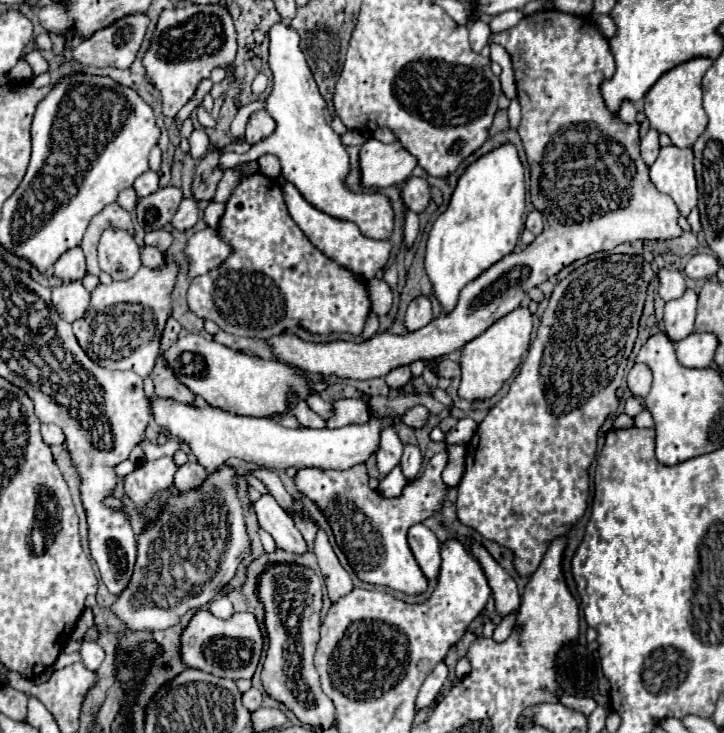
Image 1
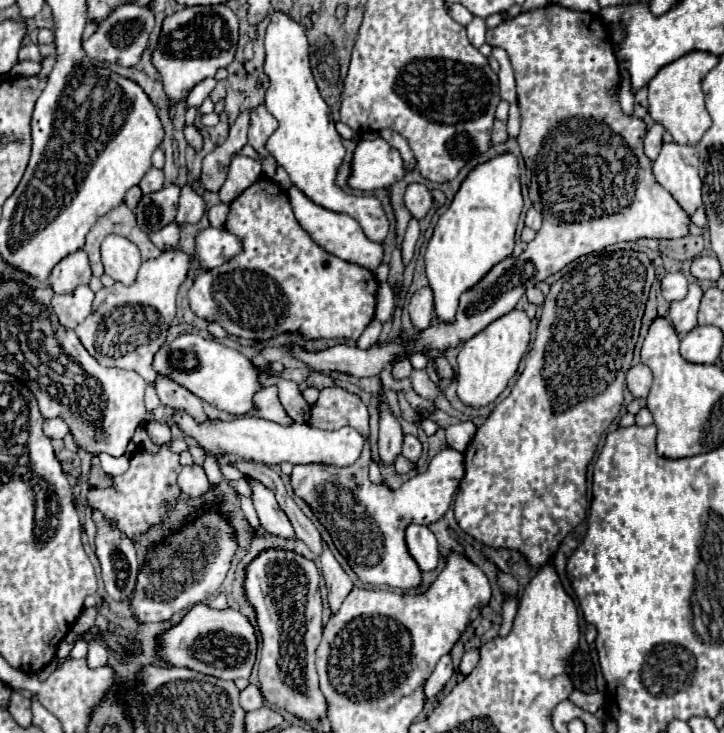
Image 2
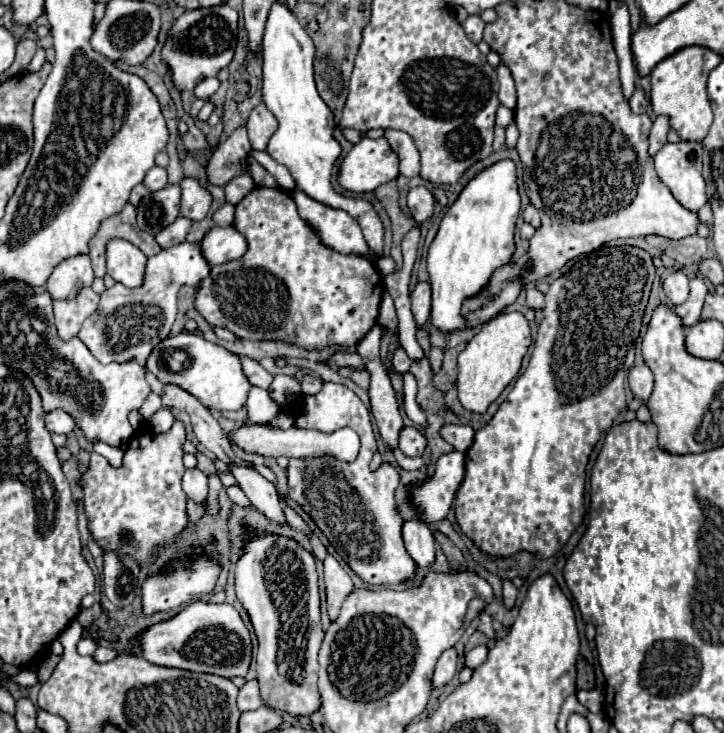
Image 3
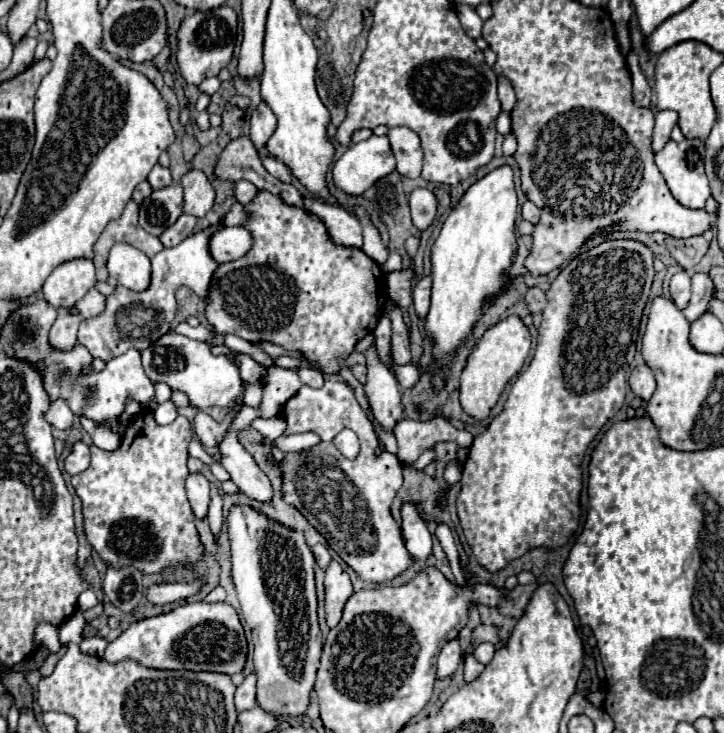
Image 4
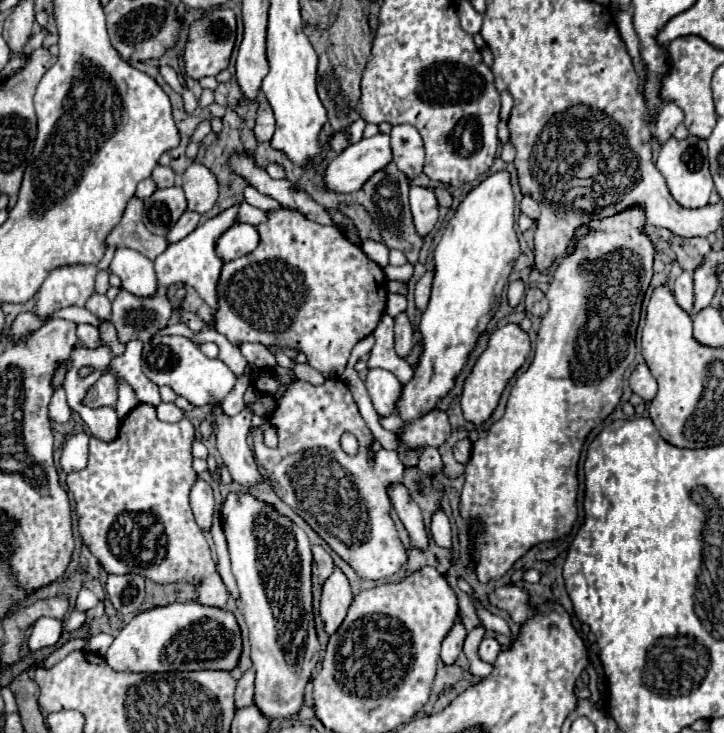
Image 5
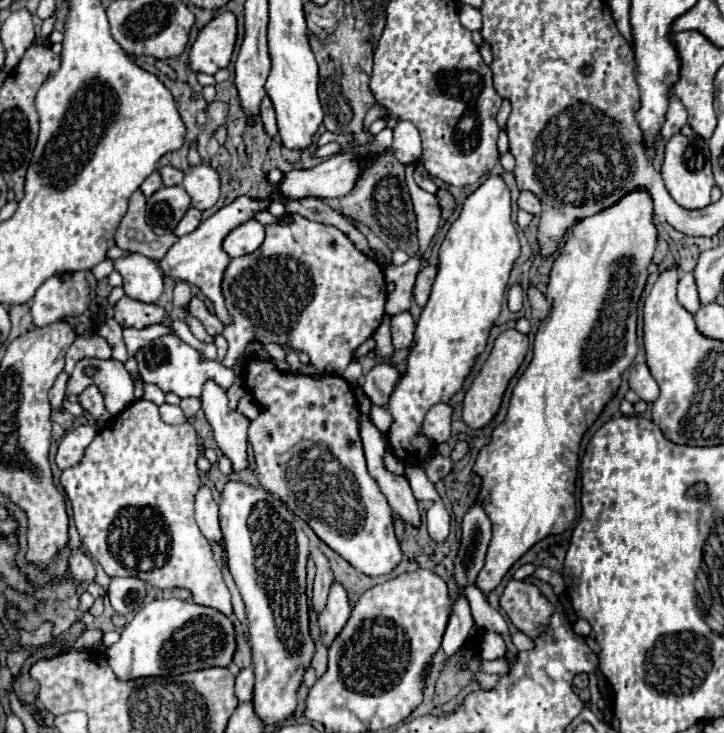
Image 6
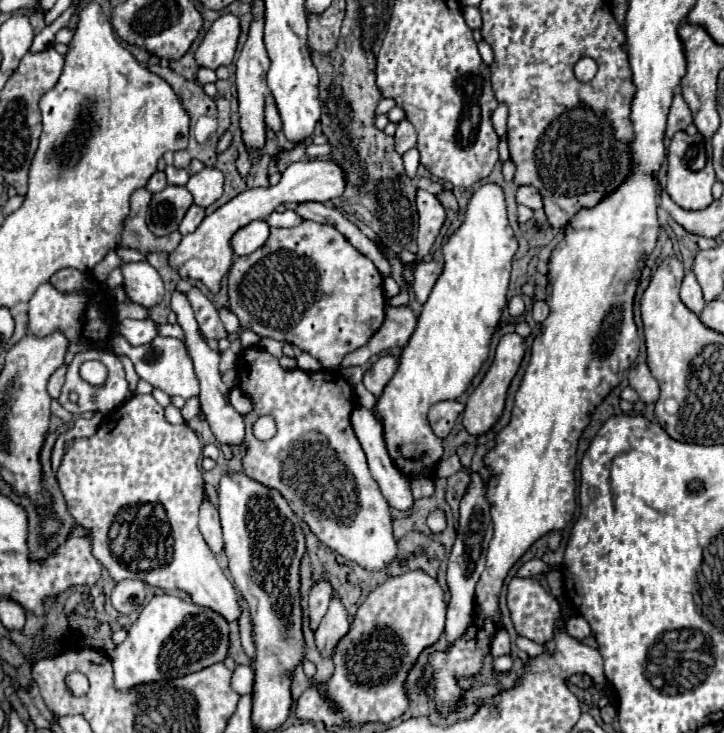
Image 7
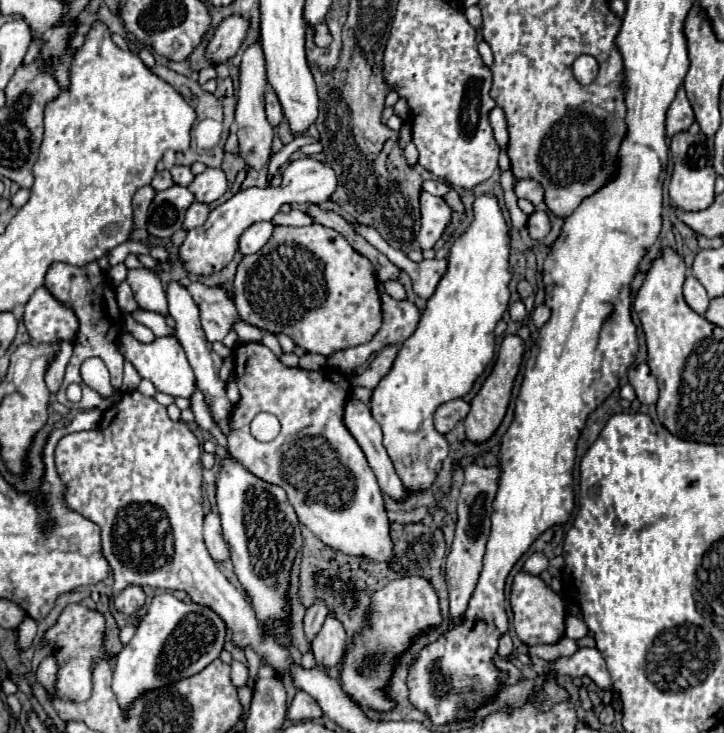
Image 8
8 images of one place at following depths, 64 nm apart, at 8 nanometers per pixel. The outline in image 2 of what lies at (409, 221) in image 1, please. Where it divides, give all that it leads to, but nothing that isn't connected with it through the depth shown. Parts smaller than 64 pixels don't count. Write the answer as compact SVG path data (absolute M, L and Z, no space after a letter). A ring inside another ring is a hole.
M412 218L410 224L408 224L408 230L406 230L406 236L404 236L404 242L402 242L402 260L404 260L404 264L410 264L410 260L414 258L414 248L416 248L418 236L420 236L418 220Z

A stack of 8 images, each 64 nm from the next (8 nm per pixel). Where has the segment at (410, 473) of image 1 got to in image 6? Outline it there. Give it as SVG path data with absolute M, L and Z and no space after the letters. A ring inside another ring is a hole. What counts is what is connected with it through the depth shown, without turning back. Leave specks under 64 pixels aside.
M370 402L370 416L372 416L372 422L374 422L380 430L388 430L388 428L390 428L392 418L390 418L390 414L388 414L386 408L376 406L374 402ZM434 404L422 424L422 430L428 438L432 438L436 444L446 442L450 438L450 422L452 422L452 412L454 408L450 404Z

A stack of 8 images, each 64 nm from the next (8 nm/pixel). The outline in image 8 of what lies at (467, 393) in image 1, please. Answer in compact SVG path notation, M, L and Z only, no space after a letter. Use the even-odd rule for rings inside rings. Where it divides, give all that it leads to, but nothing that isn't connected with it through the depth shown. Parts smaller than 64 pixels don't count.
M506 336L502 340L502 346L500 346L500 352L498 352L498 358L496 358L496 364L494 364L494 370L492 374L486 378L484 386L480 388L480 392L474 396L472 400L472 408L470 408L470 414L466 416L464 420L464 426L466 426L466 438L474 444L480 444L480 442L486 442L488 438L492 438L492 434L498 430L504 414L506 414L506 408L508 408L508 402L510 402L510 396L512 396L512 384L514 384L514 378L518 374L518 368L520 368L520 362L522 362L522 356L524 356L524 340L518 338L518 336Z

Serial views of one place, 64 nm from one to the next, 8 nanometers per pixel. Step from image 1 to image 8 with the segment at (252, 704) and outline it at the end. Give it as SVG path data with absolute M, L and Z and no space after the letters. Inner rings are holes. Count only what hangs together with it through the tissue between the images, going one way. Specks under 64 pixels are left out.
M234 660L232 662L232 684L234 686L244 686L246 678L248 678L248 668L242 662Z

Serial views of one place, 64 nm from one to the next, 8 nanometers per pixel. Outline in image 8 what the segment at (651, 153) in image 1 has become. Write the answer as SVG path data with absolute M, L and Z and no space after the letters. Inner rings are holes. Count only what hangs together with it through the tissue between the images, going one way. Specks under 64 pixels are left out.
M684 86L678 88L678 94L674 98L674 102L670 104L668 112L666 112L666 136L672 138L678 132L686 132L692 122L694 122L694 108L686 96Z

